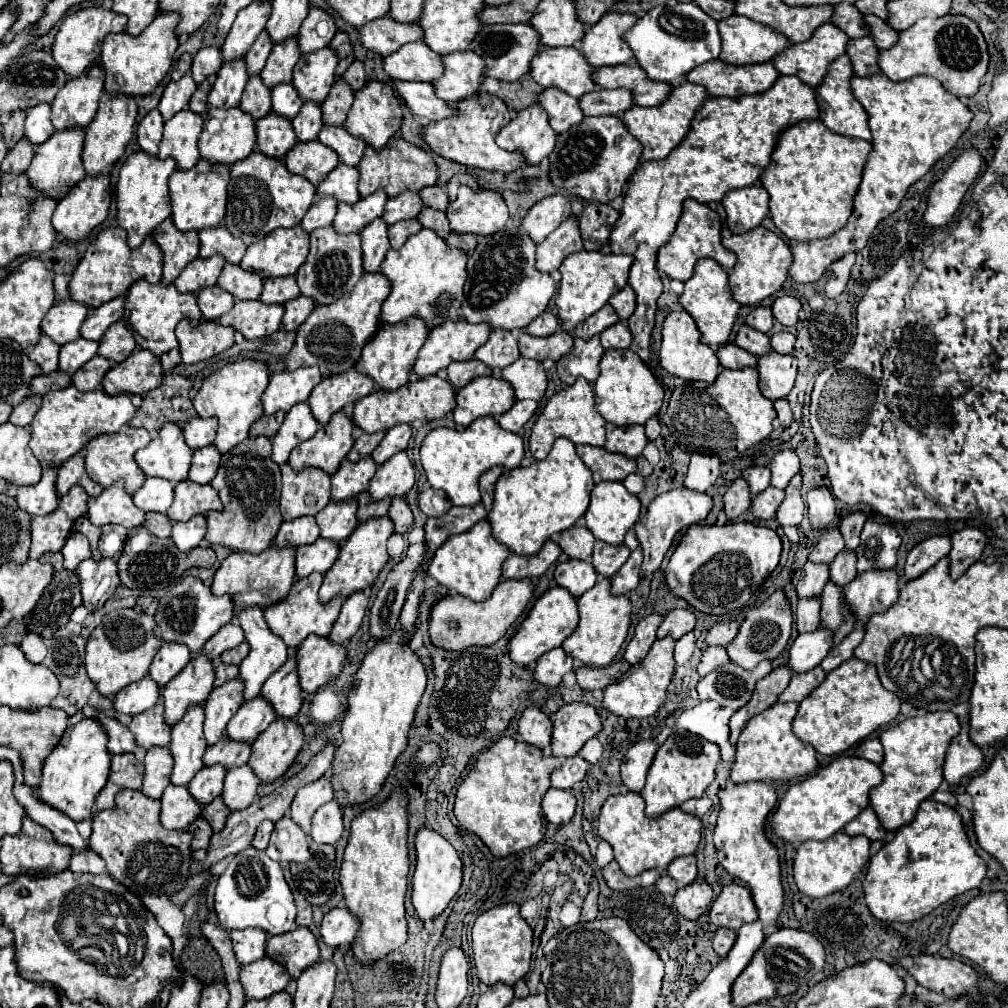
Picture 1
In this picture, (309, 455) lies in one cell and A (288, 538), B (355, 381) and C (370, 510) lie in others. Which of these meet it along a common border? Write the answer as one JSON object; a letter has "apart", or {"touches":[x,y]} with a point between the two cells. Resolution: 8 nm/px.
{"A":"apart","B":{"touches":[330,418]},"C":"apart"}

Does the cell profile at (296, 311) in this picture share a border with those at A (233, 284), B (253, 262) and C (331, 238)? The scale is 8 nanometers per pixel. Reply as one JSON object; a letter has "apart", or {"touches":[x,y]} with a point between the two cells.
{"A":"apart","B":"apart","C":{"touches":[310,298]}}

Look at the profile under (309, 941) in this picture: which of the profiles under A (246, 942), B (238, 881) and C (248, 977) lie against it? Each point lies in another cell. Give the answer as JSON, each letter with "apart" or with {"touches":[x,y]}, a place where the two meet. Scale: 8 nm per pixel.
{"A":{"touches":[264,946]},"B":{"touches":[282,933]},"C":{"touches":[281,965]}}

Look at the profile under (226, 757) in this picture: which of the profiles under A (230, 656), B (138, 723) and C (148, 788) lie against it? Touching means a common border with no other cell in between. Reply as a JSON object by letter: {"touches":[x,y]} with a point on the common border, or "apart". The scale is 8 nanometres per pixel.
{"A":"apart","B":"apart","C":"apart"}

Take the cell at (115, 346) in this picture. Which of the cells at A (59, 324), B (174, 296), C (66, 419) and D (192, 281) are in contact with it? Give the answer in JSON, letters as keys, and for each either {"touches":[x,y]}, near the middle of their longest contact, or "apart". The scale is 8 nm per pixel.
{"A":"apart","B":{"touches":[131,332]},"C":"apart","D":"apart"}

